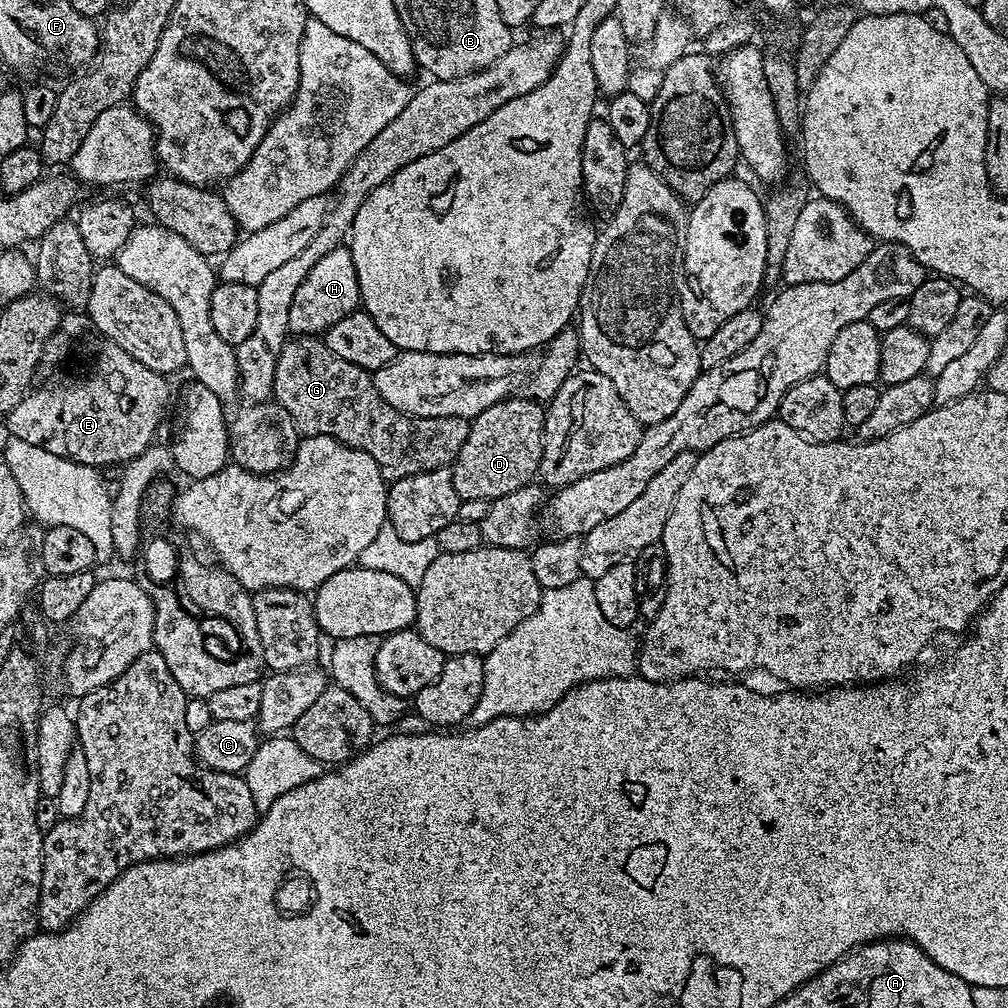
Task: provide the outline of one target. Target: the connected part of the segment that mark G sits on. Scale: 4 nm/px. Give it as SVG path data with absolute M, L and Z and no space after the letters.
M298 336L284 341L282 352L278 354L278 370L274 370L272 394L275 403L283 406L286 414L290 414L301 437L332 436L346 446L370 454L370 458L378 462L378 470L388 482L435 468L449 467L458 450L462 450L462 442L466 442L469 421L465 417L422 418L394 410L394 406L390 406L390 402L378 394L371 372L354 366L354 362L346 362L346 358L338 358L338 354L324 345L323 339L315 336Z

